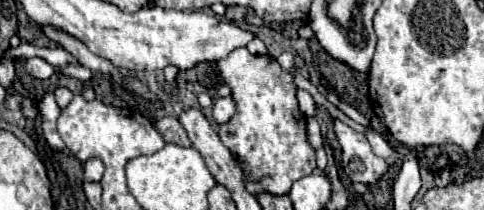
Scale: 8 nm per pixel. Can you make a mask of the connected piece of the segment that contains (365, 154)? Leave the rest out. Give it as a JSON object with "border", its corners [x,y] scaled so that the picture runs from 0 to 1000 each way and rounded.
{"border":[[[692,571],[692,638],[709,705],[709,810],[721,838],[725,867],[746,876],[775,876],[787,857],[787,838],[800,819],[804,781],[795,752],[783,752],[771,714],[758,657],[705,571]]]}

